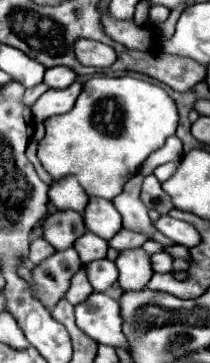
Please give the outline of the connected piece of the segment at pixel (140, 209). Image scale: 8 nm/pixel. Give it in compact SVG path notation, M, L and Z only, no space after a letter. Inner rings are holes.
M136 174L124 186L124 192L112 200L114 206L116 206L116 210L122 216L122 228L138 232L138 234L144 234L144 236L148 236L148 240L156 240L156 242L160 242L164 246L175 245L175 242L172 242L169 238L164 238L160 232L156 232L152 220L148 218L148 208L140 200L142 180L144 180L144 176Z

